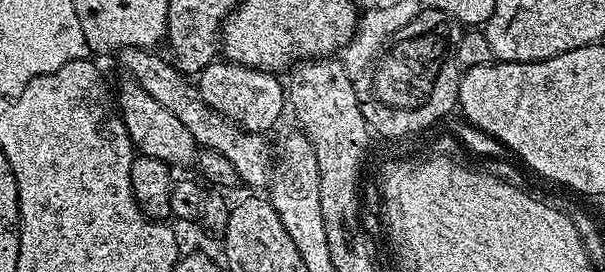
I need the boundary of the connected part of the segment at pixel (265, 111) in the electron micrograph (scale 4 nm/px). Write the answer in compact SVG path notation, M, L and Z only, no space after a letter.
M214 60L210 66L203 68L195 85L197 91L227 120L236 126L250 130L252 134L265 134L287 110L287 90L276 73L256 70L250 66L240 66L237 62Z

